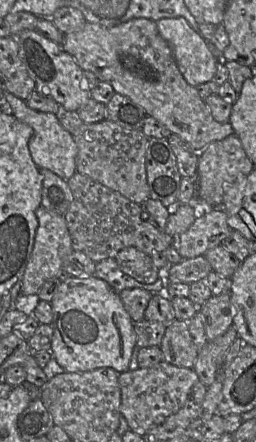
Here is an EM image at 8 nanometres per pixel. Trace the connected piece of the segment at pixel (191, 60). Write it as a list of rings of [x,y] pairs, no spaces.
[[[183,17],[162,18],[157,21],[157,26],[161,36],[170,45],[176,64],[187,83],[197,87],[212,81],[219,58],[212,54],[202,33],[197,33]]]

